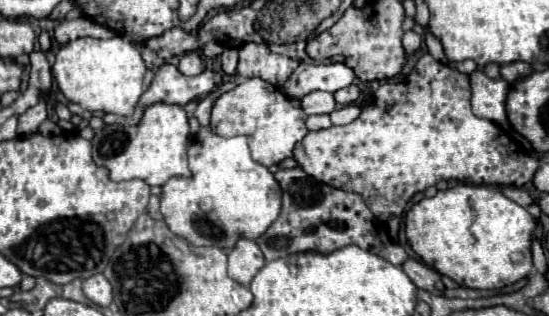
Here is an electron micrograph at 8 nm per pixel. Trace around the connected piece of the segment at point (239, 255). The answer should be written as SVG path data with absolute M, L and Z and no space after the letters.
M239 239L237 245L229 251L229 275L245 287L251 283L255 273L265 265L265 257L259 245L251 239Z

